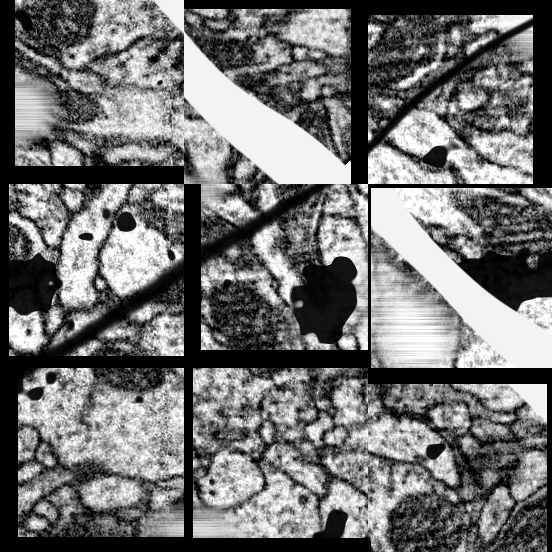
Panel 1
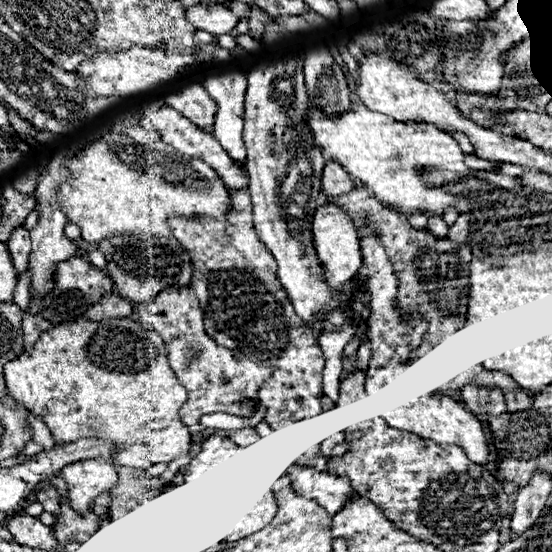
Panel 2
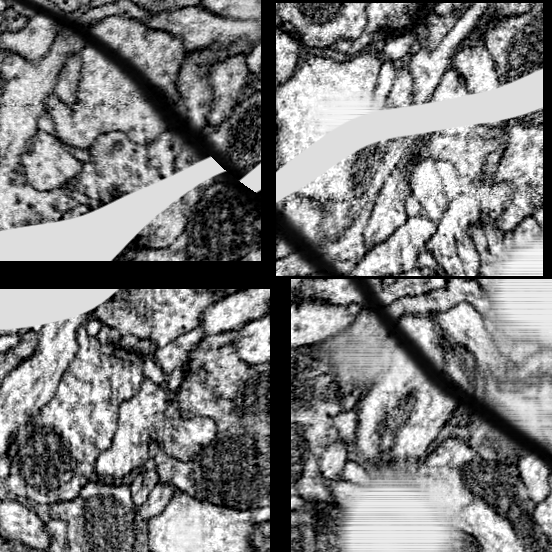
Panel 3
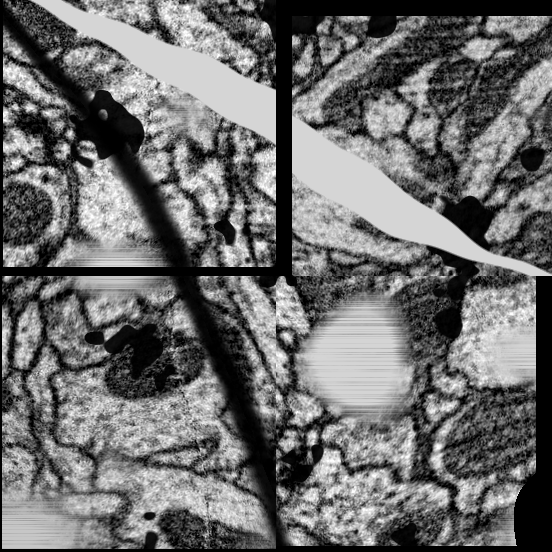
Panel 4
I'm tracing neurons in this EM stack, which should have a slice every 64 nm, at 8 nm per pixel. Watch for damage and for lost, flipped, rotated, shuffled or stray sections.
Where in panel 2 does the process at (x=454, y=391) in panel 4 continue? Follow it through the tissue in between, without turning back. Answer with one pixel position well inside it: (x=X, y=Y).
(x=517, y=400)

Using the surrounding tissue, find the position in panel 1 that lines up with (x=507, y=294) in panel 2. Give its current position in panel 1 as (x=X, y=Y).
(x=531, y=304)

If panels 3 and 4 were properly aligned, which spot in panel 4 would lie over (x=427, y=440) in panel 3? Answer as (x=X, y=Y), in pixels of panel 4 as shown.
(x=444, y=164)

